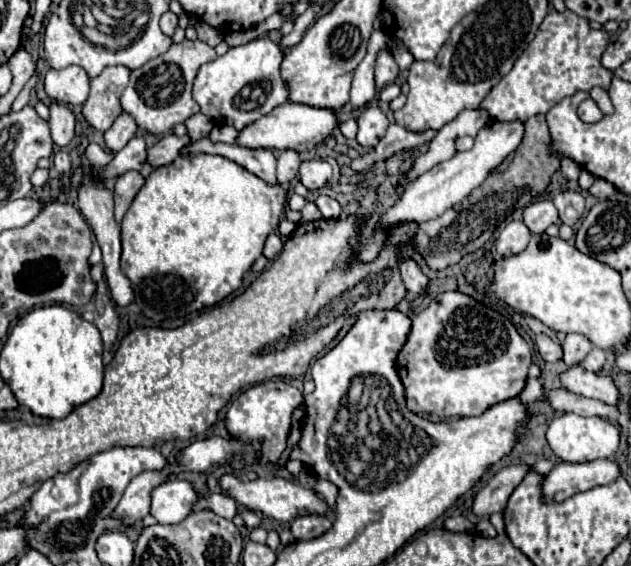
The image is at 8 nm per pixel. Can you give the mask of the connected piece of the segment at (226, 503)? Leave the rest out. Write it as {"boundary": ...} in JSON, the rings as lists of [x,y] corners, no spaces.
{"boundary":[[[216,492],[216,494],[208,496],[208,498],[200,498],[194,504],[194,512],[202,510],[202,508],[208,508],[208,510],[212,510],[218,516],[228,518],[228,520],[232,520],[234,514],[236,514],[236,502],[228,494],[224,494],[224,492]]]}

